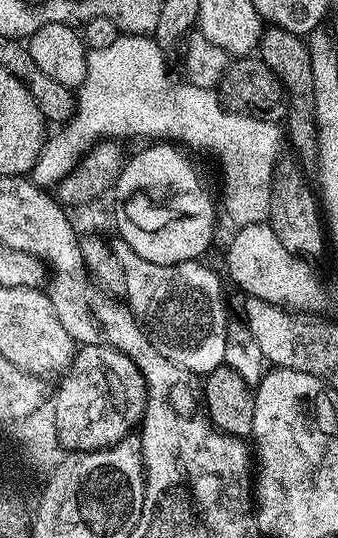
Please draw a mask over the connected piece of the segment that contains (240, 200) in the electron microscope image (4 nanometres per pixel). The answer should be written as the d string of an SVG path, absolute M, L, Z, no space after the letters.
M118 34L111 46L89 51L88 73L83 84L77 89L73 116L65 121L61 127L63 129L58 134L51 133L45 139L35 166L28 174L29 180L45 190L56 187L73 171L93 144L105 138L116 140L128 136L144 136L146 140L172 142L185 140L196 148L213 148L228 163L228 201L222 204L222 208L223 211L224 208L228 211L229 218L234 222L233 225L264 224L268 220L272 206L274 191L272 175L275 174L276 163L280 160L281 125L231 112L221 104L219 91L194 86L183 79L175 80L168 73L168 60L164 57L164 52L165 49L148 34L142 36Z

